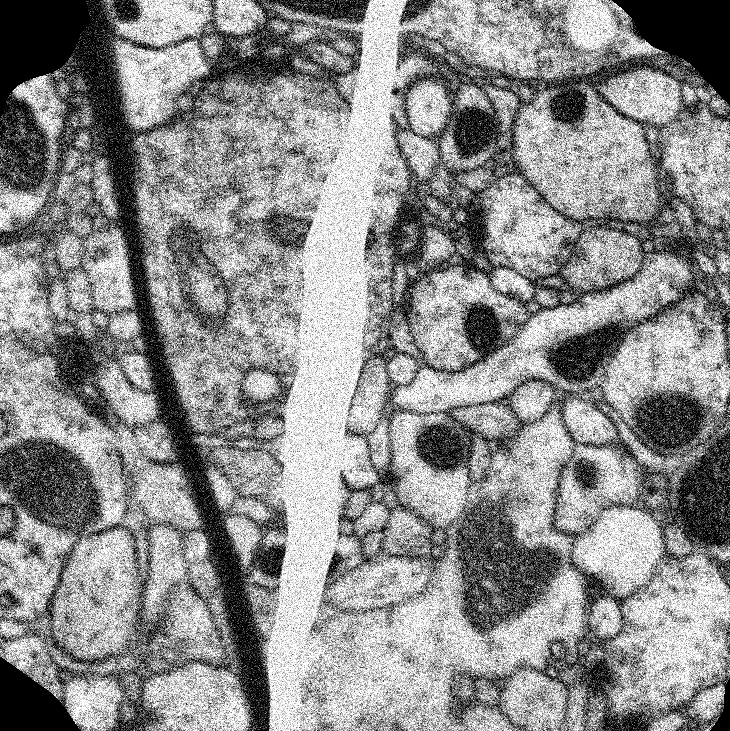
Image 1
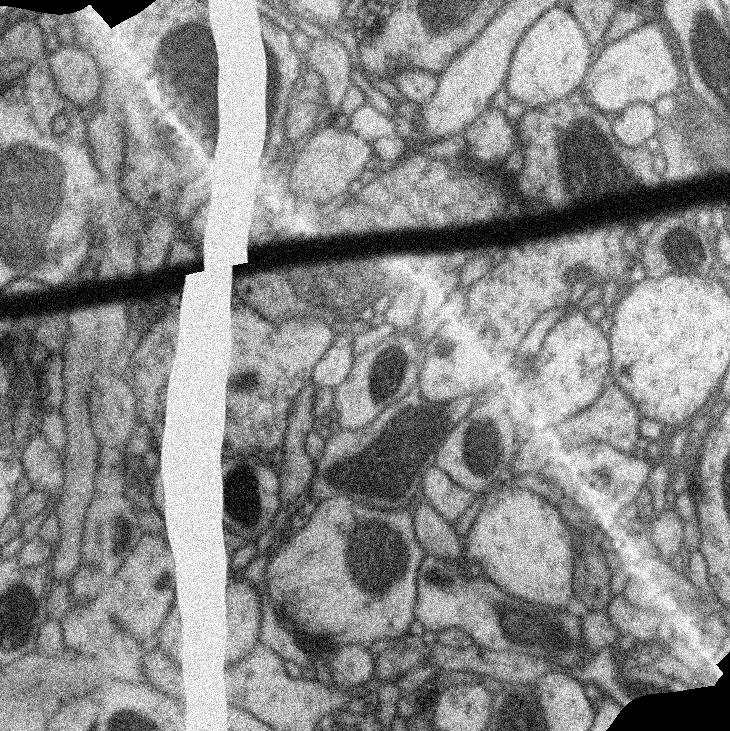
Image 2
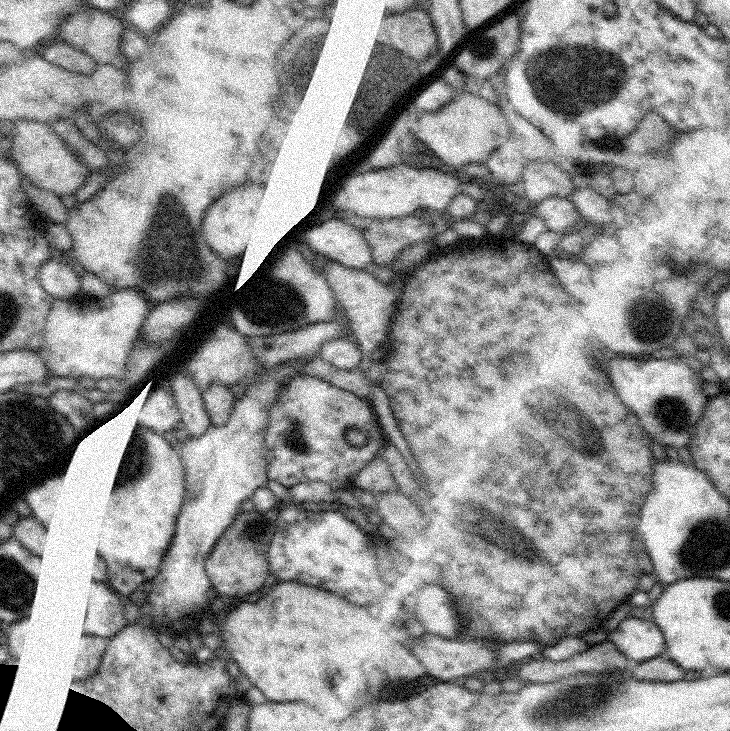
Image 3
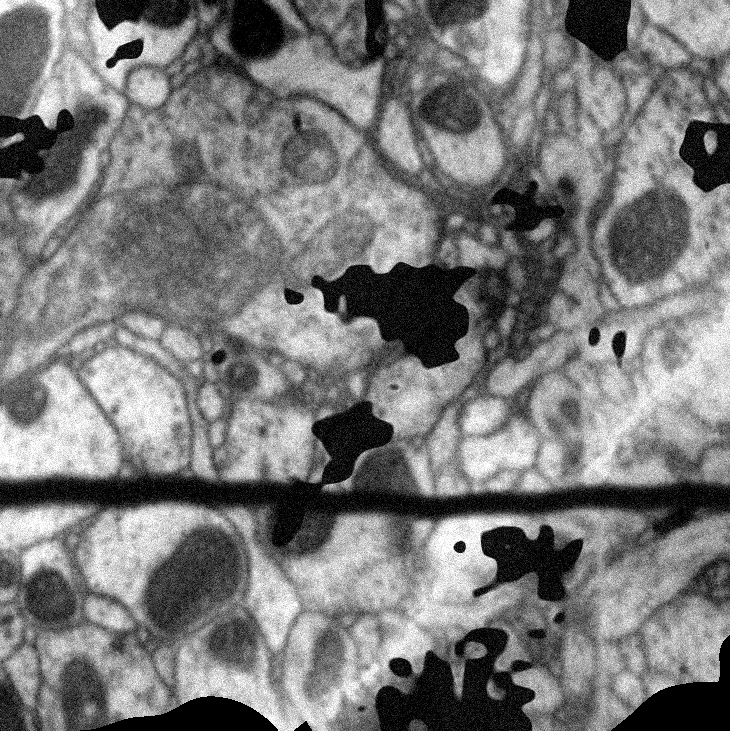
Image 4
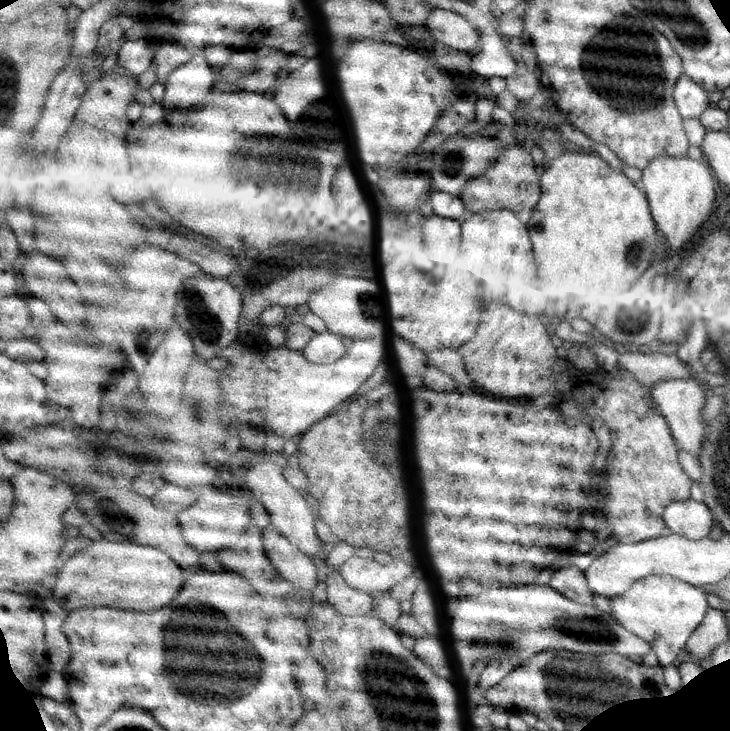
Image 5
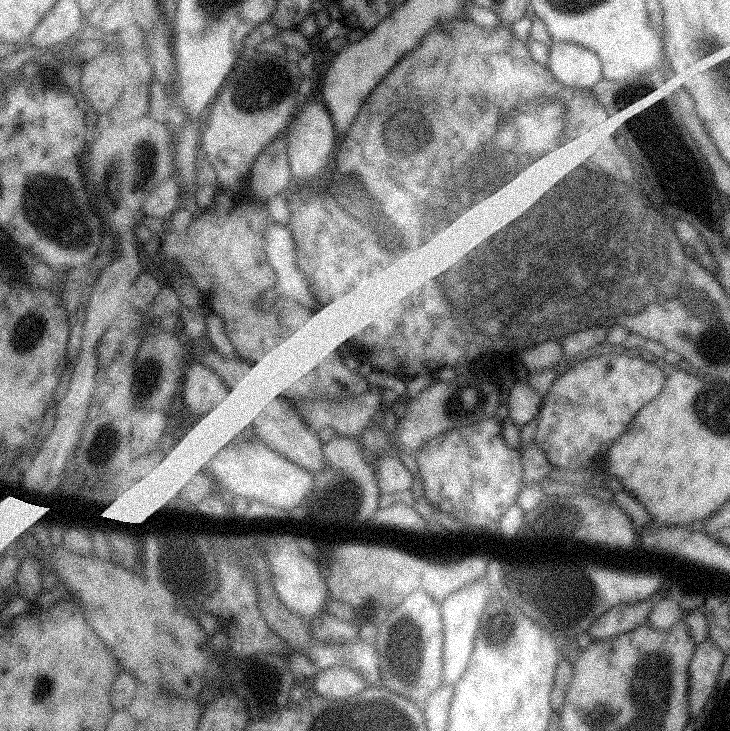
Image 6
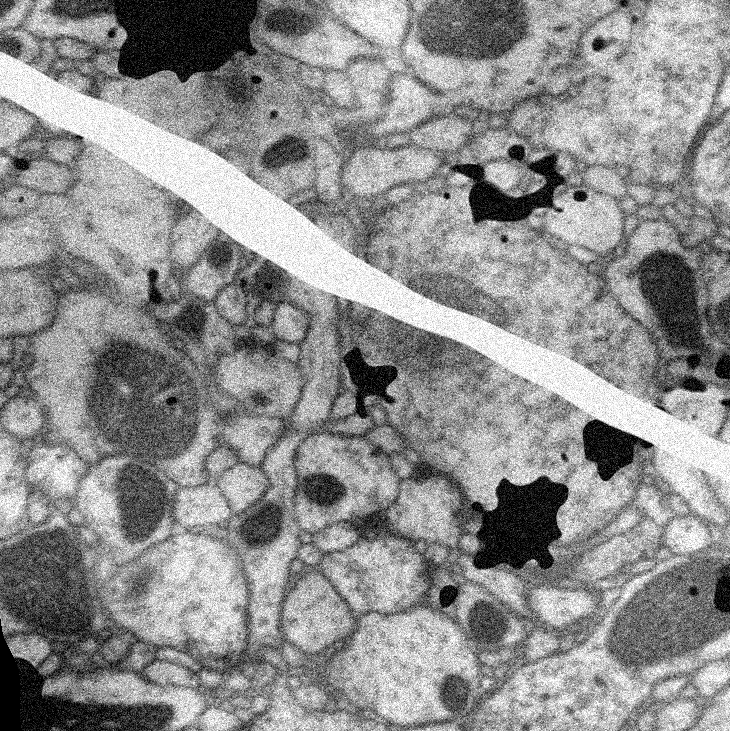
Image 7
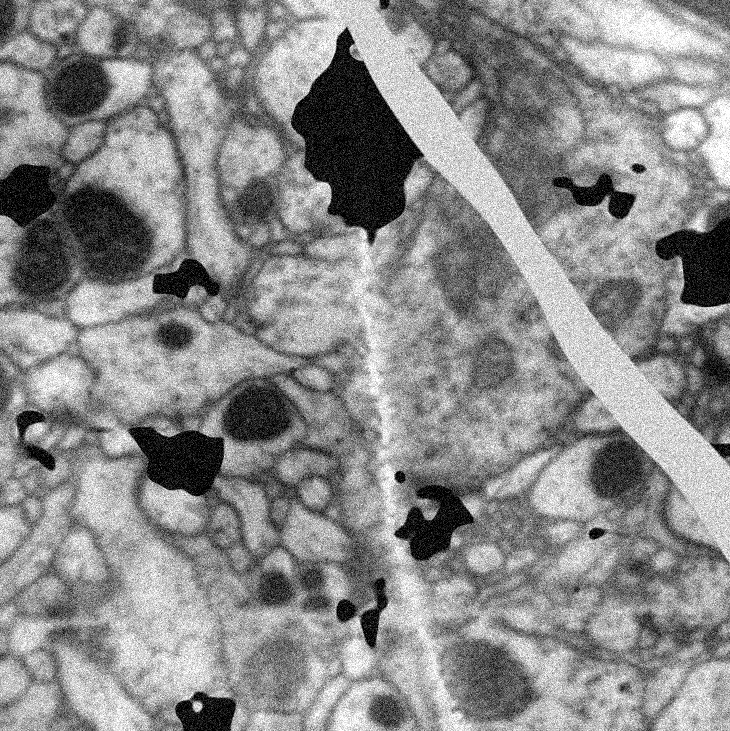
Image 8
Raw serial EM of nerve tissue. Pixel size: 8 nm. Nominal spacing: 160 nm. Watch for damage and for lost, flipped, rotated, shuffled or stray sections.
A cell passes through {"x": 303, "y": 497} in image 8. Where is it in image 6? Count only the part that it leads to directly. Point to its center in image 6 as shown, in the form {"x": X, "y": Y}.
{"x": 204, "y": 394}

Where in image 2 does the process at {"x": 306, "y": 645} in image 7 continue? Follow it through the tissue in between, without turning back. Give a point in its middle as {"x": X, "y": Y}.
{"x": 612, "y": 417}

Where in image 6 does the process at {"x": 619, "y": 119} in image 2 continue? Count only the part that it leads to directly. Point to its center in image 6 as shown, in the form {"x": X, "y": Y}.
{"x": 575, "y": 67}

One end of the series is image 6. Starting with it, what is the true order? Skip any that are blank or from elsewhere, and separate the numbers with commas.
6, 4, 8, 3, 1, 7, 5, 2

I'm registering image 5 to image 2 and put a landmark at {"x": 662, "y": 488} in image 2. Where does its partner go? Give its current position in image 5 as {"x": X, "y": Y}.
{"x": 535, "y": 117}

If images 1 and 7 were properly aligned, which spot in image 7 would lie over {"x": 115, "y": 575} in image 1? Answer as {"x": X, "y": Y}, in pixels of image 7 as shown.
{"x": 358, "y": 11}

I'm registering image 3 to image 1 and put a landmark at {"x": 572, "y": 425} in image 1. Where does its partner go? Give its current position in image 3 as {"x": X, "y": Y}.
{"x": 171, "y": 394}

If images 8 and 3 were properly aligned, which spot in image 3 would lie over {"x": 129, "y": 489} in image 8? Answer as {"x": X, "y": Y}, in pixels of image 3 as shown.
{"x": 172, "y": 239}

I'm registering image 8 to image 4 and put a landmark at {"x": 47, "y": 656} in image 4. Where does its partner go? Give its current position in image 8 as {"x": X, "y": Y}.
{"x": 34, "y": 82}

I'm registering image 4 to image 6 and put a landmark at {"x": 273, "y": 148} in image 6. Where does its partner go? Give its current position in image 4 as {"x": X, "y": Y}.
{"x": 436, "y": 175}

